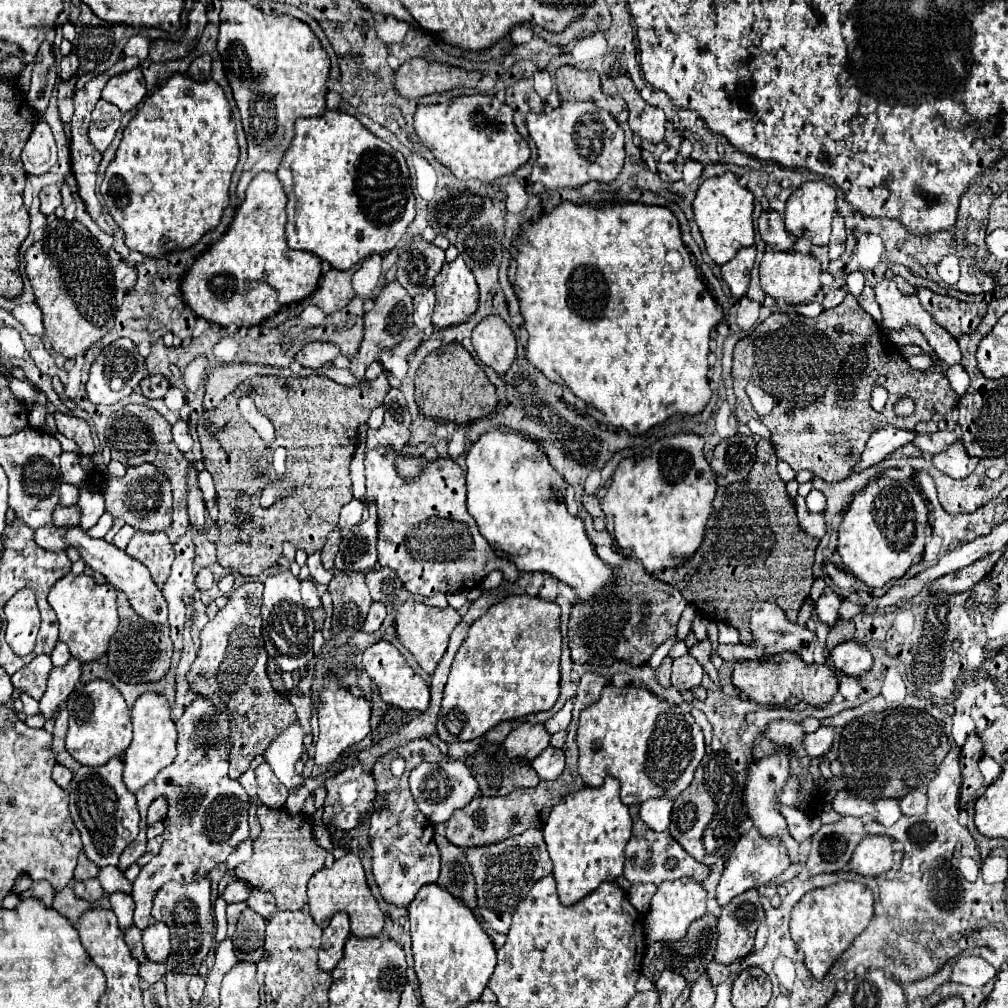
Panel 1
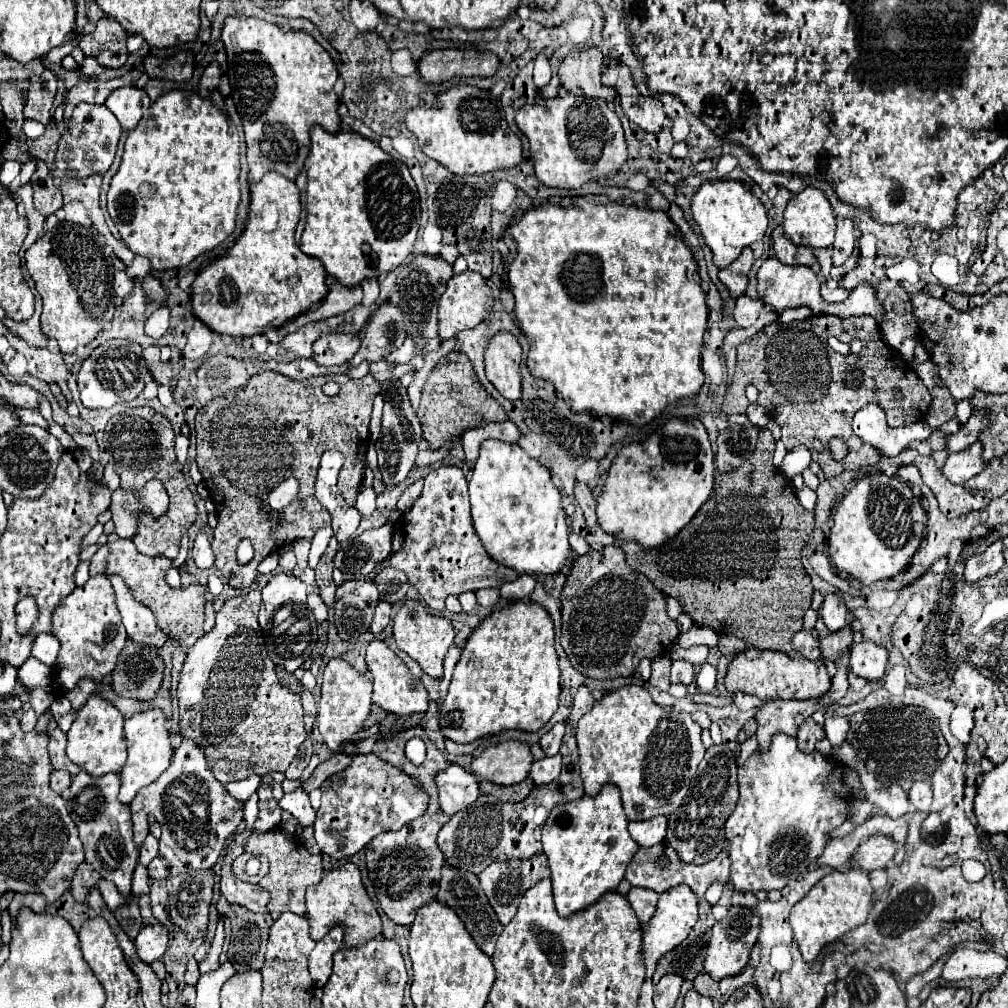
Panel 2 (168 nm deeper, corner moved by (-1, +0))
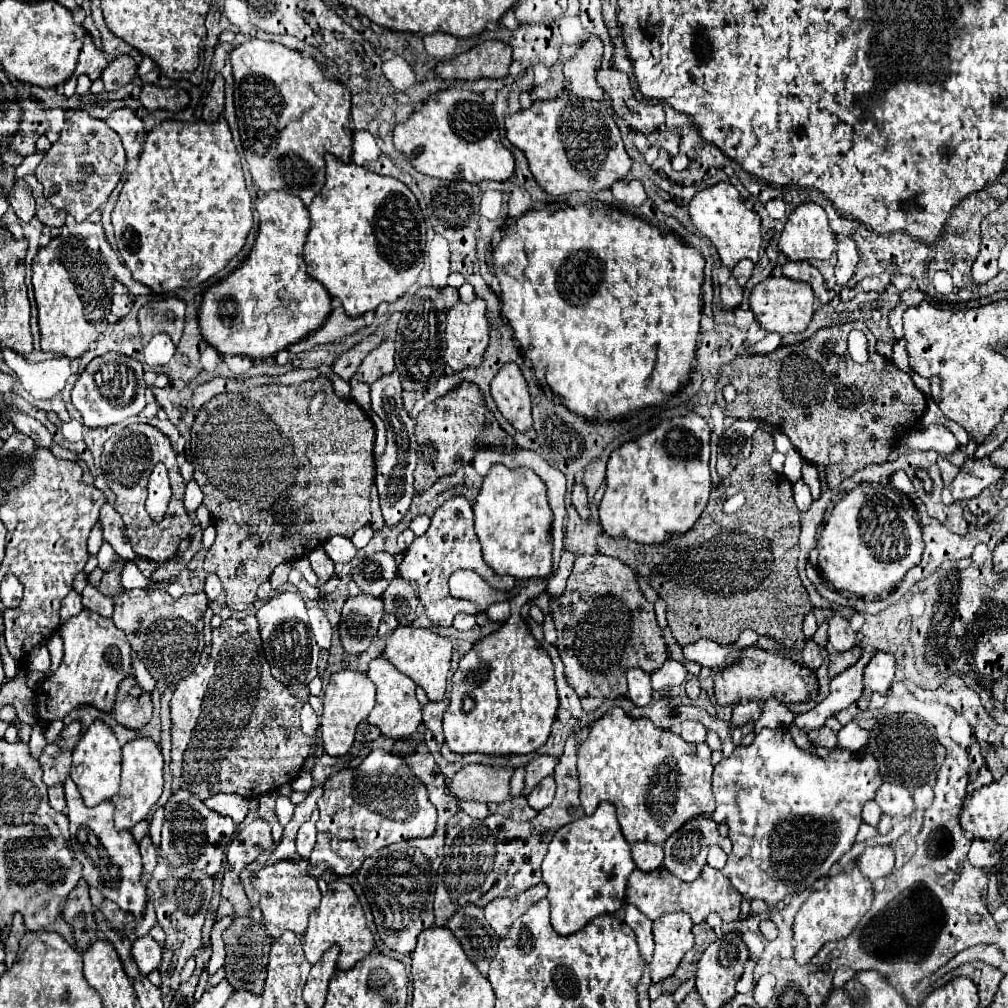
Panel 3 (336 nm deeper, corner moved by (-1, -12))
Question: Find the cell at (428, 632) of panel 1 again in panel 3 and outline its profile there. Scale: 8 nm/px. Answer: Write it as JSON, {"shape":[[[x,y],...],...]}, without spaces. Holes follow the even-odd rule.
{"shape":[[[399,626],[387,638],[387,646],[383,656],[401,672],[405,672],[415,684],[419,684],[429,700],[443,700],[447,690],[447,672],[451,662],[451,640],[443,638],[429,628],[415,628],[415,626]]]}

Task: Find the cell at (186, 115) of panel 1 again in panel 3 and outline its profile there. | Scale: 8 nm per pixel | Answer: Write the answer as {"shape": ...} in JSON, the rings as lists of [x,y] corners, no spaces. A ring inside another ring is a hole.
{"shape":[[[223,116],[213,124],[203,120],[163,120],[147,132],[135,170],[127,174],[113,210],[117,248],[137,282],[149,286],[157,294],[197,286],[225,268],[225,264],[243,248],[251,226],[251,198],[245,188],[241,160],[231,130]]]}

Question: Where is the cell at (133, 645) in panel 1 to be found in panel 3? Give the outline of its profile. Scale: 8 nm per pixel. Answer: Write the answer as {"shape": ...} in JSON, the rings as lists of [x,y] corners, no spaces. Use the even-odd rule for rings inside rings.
{"shape":[[[127,676],[117,690],[117,704],[113,704],[115,720],[127,728],[141,728],[149,722],[151,712],[151,694],[145,692],[133,676]]]}

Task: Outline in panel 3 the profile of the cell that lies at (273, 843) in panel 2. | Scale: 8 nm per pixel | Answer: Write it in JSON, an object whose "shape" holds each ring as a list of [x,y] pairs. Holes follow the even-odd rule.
{"shape":[[[281,860],[277,864],[261,864],[255,870],[257,876],[255,890],[261,894],[259,908],[263,912],[263,922],[273,938],[281,936],[285,930],[291,930],[295,934],[303,934],[307,930],[307,916],[321,902],[317,878],[309,876],[307,870],[309,870],[307,860],[299,860],[299,862]]]}

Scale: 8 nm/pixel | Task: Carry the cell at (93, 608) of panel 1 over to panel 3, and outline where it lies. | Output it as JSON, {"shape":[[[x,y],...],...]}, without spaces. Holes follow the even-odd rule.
{"shape":[[[83,608],[77,616],[71,616],[59,628],[59,636],[63,640],[63,660],[57,672],[43,680],[37,688],[45,698],[37,698],[37,716],[43,722],[63,720],[73,708],[81,704],[91,704],[99,710],[109,712],[115,702],[117,686],[131,672],[131,646],[111,618],[103,618],[101,614]]]}

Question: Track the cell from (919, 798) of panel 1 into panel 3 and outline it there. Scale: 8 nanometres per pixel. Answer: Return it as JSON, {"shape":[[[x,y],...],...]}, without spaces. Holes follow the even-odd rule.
{"shape":[[[921,786],[913,790],[913,800],[917,810],[925,810],[933,802],[933,788],[931,786]]]}

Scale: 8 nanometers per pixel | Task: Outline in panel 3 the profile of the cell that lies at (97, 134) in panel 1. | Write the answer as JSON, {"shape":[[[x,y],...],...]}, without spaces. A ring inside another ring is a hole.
{"shape":[[[75,110],[65,122],[59,140],[37,166],[35,176],[45,188],[45,198],[55,208],[69,212],[75,220],[85,220],[107,202],[125,170],[125,162],[127,158],[117,132],[113,132],[103,120],[89,116],[87,110]]]}

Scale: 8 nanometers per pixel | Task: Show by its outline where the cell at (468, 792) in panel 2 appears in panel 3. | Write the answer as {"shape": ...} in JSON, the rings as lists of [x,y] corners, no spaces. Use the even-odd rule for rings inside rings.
{"shape":[[[461,800],[461,802],[459,802],[459,810],[463,810],[465,814],[469,814],[471,818],[485,818],[485,816],[489,814],[487,804],[481,804],[481,802],[467,802],[467,800]]]}

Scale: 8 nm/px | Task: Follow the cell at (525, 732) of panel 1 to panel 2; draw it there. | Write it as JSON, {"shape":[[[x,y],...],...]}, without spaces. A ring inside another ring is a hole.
{"shape":[[[509,740],[487,746],[483,754],[469,764],[469,772],[475,774],[479,780],[511,786],[527,778],[531,764],[533,760],[529,746],[517,740]]]}

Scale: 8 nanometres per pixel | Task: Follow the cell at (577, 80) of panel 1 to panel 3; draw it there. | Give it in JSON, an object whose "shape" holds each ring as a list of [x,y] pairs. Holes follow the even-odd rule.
{"shape":[[[591,36],[575,56],[571,56],[565,66],[565,90],[579,98],[603,100],[603,90],[595,80],[595,72],[599,68],[599,60],[603,54],[603,44],[597,36]]]}

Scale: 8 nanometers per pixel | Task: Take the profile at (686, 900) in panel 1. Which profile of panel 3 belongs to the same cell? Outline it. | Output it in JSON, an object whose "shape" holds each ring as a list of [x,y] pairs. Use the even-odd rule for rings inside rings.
{"shape":[[[671,912],[653,922],[655,952],[649,964],[651,980],[659,982],[671,976],[687,950],[693,948],[693,922],[687,912]]]}

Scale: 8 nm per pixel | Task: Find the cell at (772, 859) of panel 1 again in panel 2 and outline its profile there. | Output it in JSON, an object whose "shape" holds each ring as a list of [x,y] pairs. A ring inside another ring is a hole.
{"shape":[[[775,734],[767,752],[755,750],[745,764],[739,766],[739,794],[733,814],[727,818],[725,836],[729,840],[731,884],[741,892],[781,890],[791,878],[813,868],[831,840],[829,832],[847,820],[851,804],[851,792],[843,782],[843,764],[835,758],[825,758],[817,750],[803,754],[797,748],[797,738],[787,734]]]}

